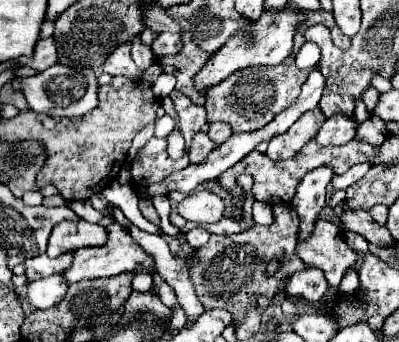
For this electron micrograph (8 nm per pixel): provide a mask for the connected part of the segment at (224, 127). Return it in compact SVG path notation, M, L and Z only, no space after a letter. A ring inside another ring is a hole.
M218 121L218 123L210 123L208 135L210 135L210 139L212 139L216 145L220 145L220 143L224 143L224 141L232 135L232 129L230 129L228 123Z

